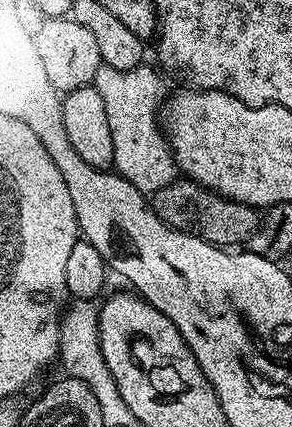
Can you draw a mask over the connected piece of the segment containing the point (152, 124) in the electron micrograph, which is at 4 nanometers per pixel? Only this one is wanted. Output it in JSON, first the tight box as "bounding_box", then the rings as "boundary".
{"bounding_box":[96,63,176,195],"boundary":[[[143,63],[128,71],[116,71],[112,67],[102,65],[98,69],[96,78],[96,88],[100,91],[100,99],[104,99],[104,111],[108,111],[108,127],[112,127],[113,168],[126,177],[128,183],[132,183],[143,195],[152,195],[160,191],[160,187],[171,185],[176,179],[174,155],[160,128],[160,106],[164,101],[162,81],[158,78],[159,70],[153,64],[151,65]]]}

